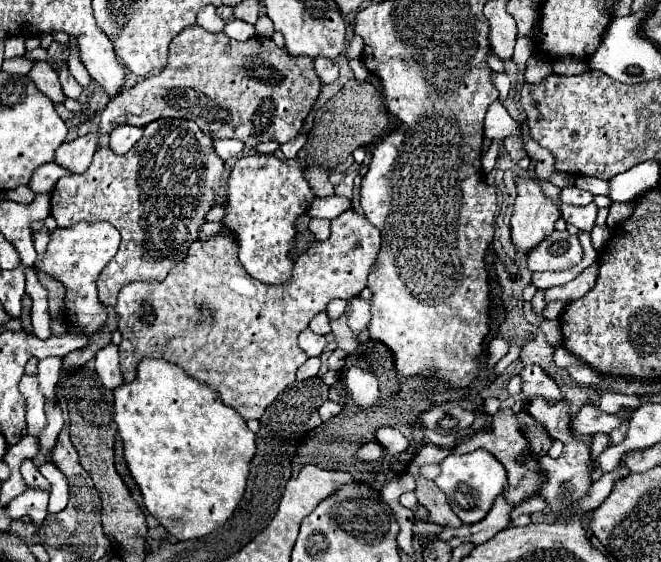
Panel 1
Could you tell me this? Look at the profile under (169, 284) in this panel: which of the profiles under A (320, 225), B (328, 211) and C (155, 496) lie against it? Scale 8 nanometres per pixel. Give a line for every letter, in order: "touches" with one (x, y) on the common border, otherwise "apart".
A: touches (329, 235)
B: touches (340, 214)
C: touches (194, 379)

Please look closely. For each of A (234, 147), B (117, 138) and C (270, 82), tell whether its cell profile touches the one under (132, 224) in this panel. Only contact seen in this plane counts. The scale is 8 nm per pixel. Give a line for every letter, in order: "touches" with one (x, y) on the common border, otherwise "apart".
A: touches (215, 151)
B: touches (130, 148)
C: touches (184, 119)

